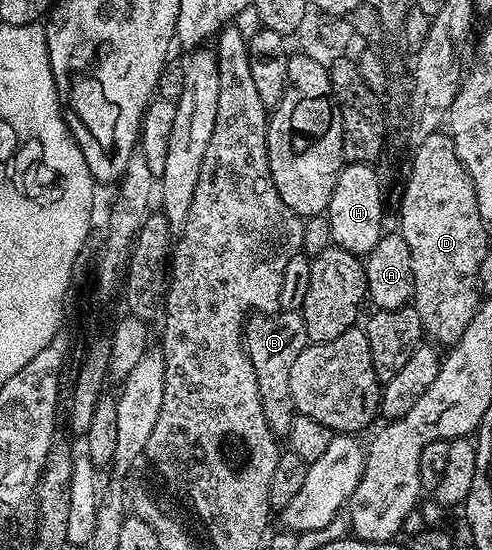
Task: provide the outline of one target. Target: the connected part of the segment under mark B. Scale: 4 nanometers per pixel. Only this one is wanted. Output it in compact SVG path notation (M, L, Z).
M280 310L275 314L257 313L245 321L244 349L248 351L254 376L258 380L258 394L266 424L277 436L287 435L292 418L297 415L296 405L290 396L290 368L294 368L294 360L302 356L309 344L303 313L294 310Z

